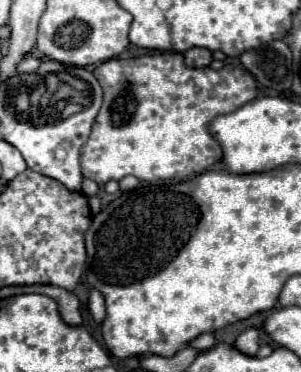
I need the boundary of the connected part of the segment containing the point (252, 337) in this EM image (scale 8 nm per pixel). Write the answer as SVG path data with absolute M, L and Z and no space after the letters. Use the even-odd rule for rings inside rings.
M246 328L238 338L236 338L236 348L242 352L242 354L248 354L248 356L254 356L258 352L258 342L260 342L260 332L256 328Z

